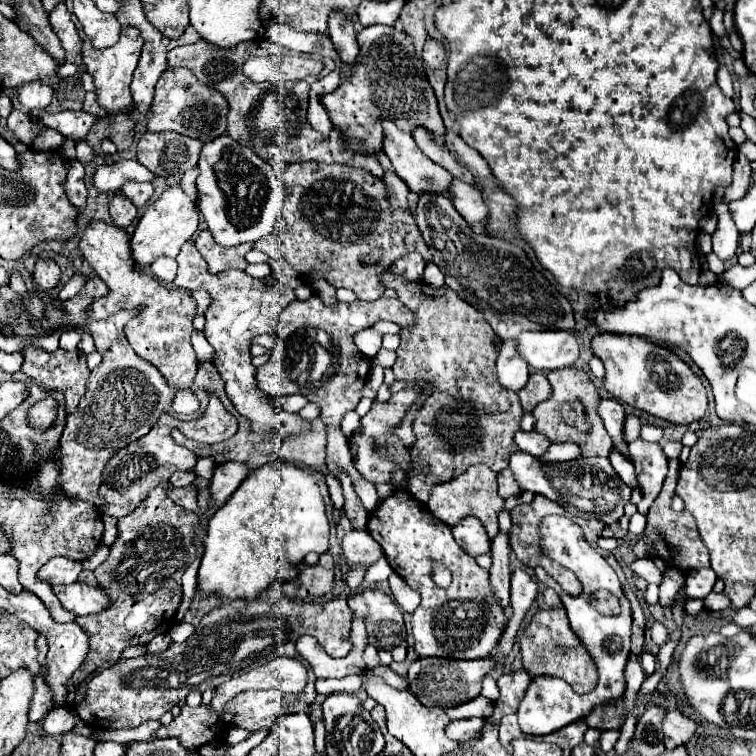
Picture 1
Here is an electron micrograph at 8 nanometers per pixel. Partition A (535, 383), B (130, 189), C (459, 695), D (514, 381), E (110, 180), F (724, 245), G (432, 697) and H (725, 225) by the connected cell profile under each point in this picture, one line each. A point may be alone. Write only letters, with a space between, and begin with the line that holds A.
A
B
C G
D
E
F H

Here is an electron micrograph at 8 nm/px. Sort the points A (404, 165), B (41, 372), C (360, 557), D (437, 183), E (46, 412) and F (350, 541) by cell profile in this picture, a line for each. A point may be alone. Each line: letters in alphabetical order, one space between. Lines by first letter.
A D
B
C F
E

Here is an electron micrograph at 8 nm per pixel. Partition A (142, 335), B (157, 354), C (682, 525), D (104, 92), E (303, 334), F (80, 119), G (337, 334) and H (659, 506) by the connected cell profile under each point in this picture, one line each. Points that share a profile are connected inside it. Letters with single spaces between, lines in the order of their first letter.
A B
C H
D
E G
F

